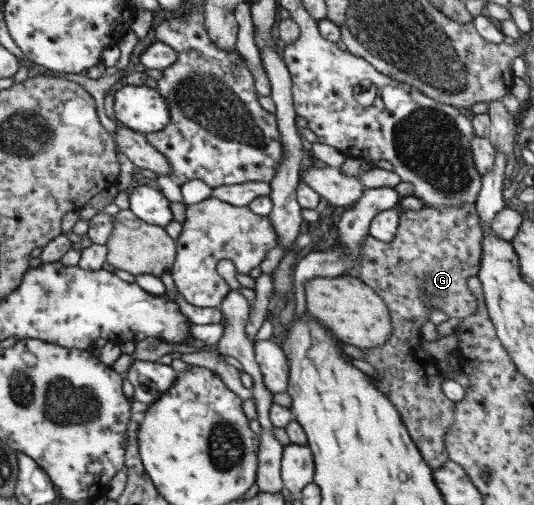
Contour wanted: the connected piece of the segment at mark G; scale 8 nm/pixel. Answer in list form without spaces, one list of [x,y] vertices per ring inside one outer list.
[[[474,203],[460,207],[441,207],[434,209],[423,207],[421,210],[399,210],[397,230],[391,242],[381,242],[369,235],[361,241],[358,279],[372,288],[387,307],[391,332],[383,346],[371,350],[362,349],[365,362],[369,363],[379,378],[373,378],[373,385],[393,404],[409,438],[420,452],[429,468],[438,469],[447,459],[444,447],[444,434],[453,424],[454,403],[441,393],[441,384],[445,380],[438,362],[427,352],[421,350],[419,327],[427,322],[427,307],[433,306],[445,313],[448,318],[469,318],[476,310],[476,300],[466,287],[466,278],[476,276],[482,253],[482,228]]]

